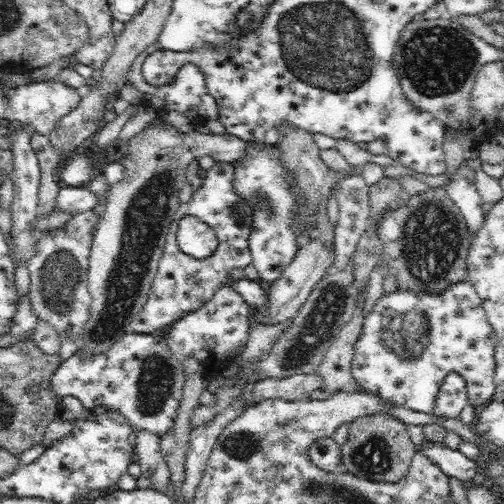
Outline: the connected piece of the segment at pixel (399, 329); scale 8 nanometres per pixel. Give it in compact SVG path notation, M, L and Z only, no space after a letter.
M469 280L454 284L438 294L400 290L382 294L364 319L363 332L352 356L352 377L364 391L380 396L398 406L407 406L421 413L432 413L438 392L448 373L458 373L464 380L468 404L484 406L495 393L496 336L488 321L482 299Z

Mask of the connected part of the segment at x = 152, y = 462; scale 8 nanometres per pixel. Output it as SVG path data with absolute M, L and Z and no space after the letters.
M137 431L135 452L139 458L141 474L150 481L151 488L166 493L171 484L171 472L160 454L160 439L155 432Z

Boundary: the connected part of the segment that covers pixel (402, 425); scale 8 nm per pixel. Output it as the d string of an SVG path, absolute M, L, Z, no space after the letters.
M378 413L357 418L348 426L347 440L341 445L341 470L371 482L398 483L407 476L416 447L410 439L408 431L406 431L407 424L405 422L398 420L389 413Z

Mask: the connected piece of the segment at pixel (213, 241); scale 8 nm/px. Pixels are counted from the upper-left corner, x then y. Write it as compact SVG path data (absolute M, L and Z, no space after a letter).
M191 215L180 220L176 236L182 254L194 258L208 258L219 244L214 229Z

